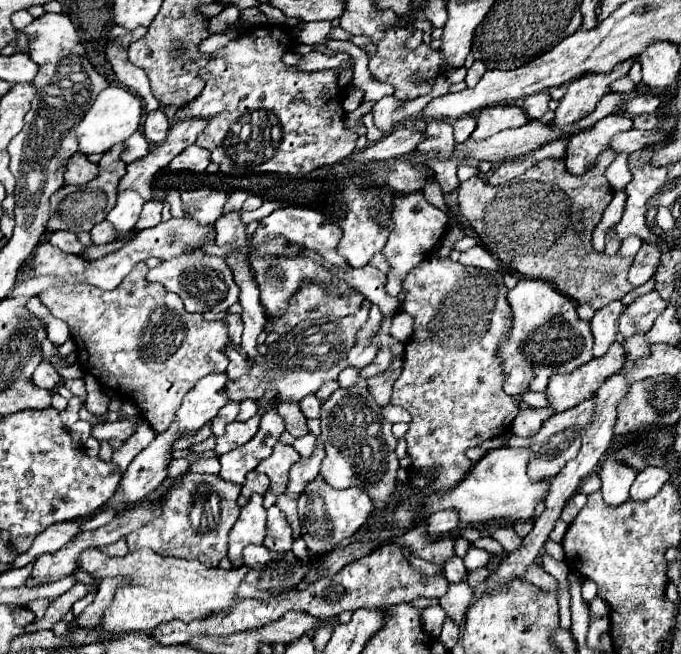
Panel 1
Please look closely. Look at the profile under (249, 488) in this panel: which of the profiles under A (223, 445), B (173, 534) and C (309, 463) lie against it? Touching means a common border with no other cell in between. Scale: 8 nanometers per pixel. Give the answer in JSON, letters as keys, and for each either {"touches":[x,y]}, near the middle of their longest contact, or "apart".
{"A":"apart","B":{"touches":[238,497]},"C":"apart"}

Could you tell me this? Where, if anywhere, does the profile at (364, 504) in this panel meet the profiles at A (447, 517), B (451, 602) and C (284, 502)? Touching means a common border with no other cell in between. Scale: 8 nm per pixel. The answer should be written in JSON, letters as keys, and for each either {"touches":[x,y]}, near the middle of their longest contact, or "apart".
{"A":"apart","B":"apart","C":{"touches":[299,517]}}

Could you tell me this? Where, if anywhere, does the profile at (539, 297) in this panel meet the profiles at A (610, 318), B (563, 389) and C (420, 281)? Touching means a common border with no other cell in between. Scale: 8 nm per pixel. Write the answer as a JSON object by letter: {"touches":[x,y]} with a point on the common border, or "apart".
{"A":{"touches":[592,337]},"B":{"touches":[565,373]},"C":{"touches":[498,346]}}

